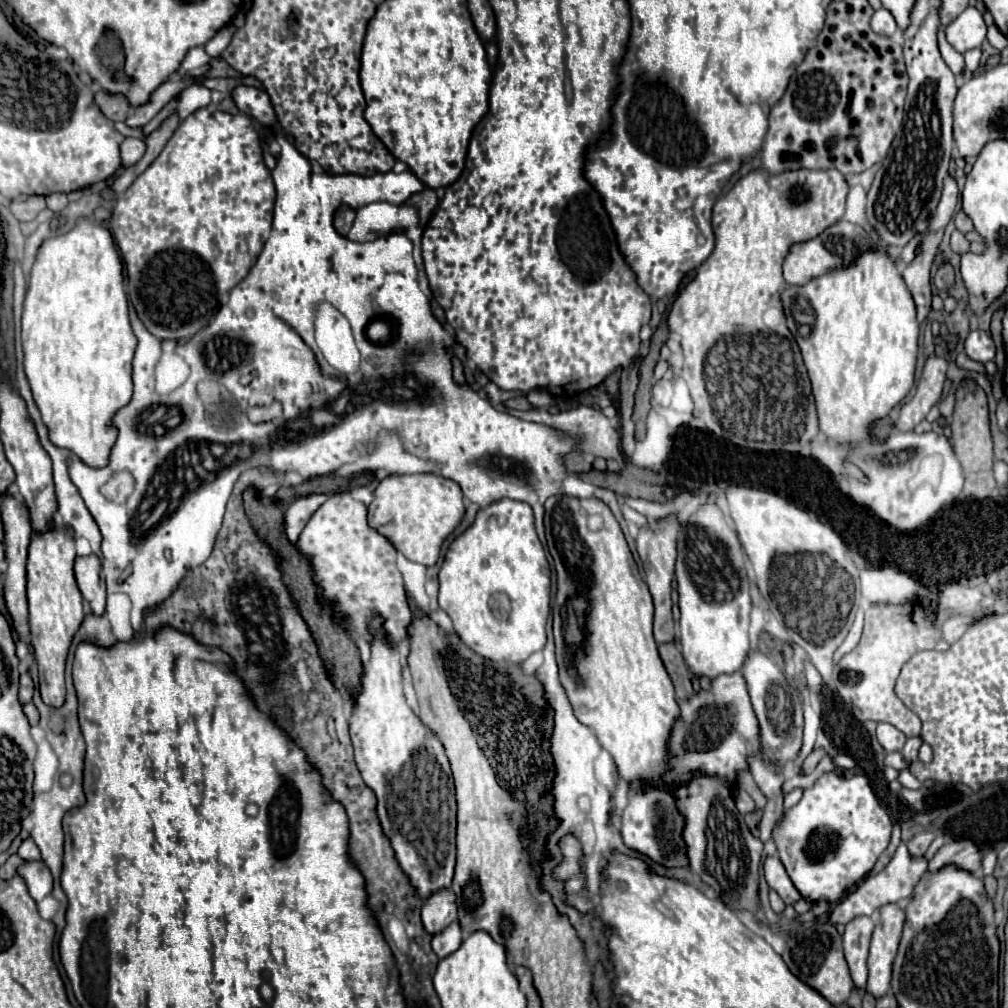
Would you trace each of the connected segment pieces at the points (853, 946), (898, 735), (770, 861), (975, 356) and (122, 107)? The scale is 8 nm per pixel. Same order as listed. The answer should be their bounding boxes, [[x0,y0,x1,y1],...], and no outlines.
[[843,917,873,989],[877,723,907,751],[765,857,801,905],[965,329,995,363],[95,89,131,121]]

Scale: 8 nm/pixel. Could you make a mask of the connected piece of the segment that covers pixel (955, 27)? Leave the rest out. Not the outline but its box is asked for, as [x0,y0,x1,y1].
[945,7,987,53]

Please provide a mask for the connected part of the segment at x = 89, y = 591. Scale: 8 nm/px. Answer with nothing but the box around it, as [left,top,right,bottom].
[74,555,106,615]

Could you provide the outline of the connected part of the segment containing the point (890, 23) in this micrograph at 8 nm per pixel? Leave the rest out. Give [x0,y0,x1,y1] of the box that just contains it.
[871,9,897,37]

